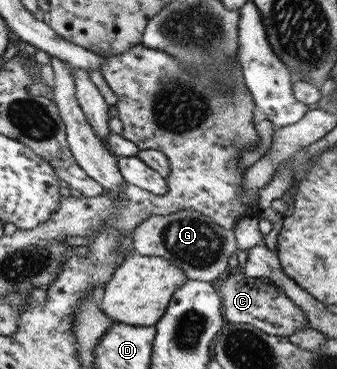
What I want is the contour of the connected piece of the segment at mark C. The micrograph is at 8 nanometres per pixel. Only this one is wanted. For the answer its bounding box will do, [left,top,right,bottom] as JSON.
[214,269,309,337]

